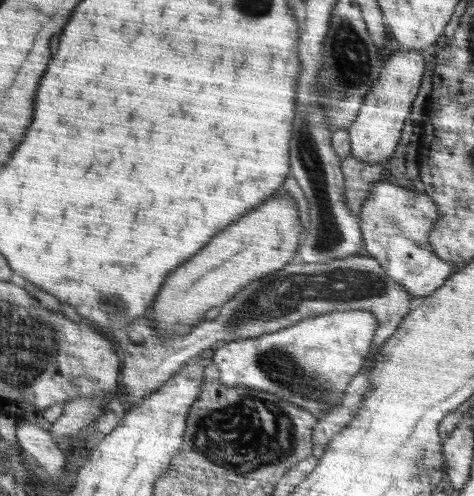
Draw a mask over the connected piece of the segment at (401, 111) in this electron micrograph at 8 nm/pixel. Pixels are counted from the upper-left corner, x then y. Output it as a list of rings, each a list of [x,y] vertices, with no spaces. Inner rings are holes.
[[[398,47],[386,58],[382,67],[382,75],[373,84],[372,90],[365,96],[365,101],[360,109],[360,114],[350,124],[350,153],[365,164],[383,164],[392,157],[396,147],[399,146],[404,120],[412,110],[412,102],[420,90],[422,74],[426,70],[424,56],[418,49]]]

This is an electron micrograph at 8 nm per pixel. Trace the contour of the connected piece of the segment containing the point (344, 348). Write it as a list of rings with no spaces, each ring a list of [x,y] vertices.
[[[366,310],[329,312],[293,324],[291,327],[254,338],[230,341],[214,351],[213,364],[218,366],[221,384],[225,388],[237,385],[260,389],[290,401],[298,408],[308,411],[320,418],[326,411],[336,407],[342,401],[349,383],[360,372],[364,360],[370,354],[370,345],[378,328],[374,314]]]

